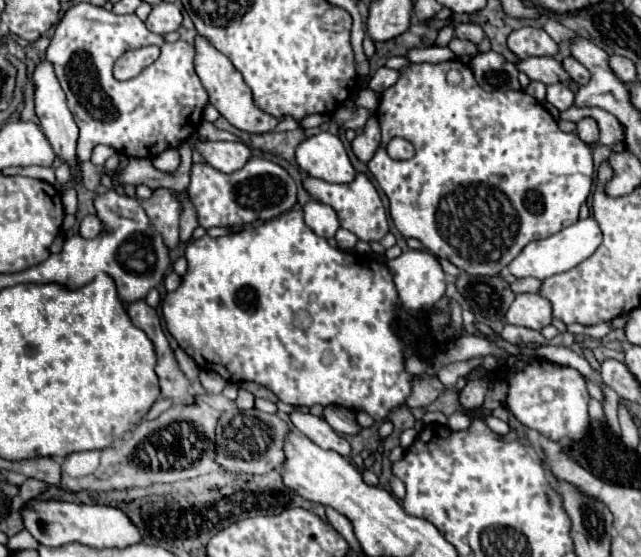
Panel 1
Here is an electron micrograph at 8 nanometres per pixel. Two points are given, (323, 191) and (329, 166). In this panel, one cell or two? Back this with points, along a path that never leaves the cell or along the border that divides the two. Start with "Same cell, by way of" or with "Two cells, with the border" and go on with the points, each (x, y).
Two cells, with the border (307, 175), (319, 178), (320, 180), (326, 180), (326, 182), (347, 184), (354, 180), (354, 176), (357, 173)

